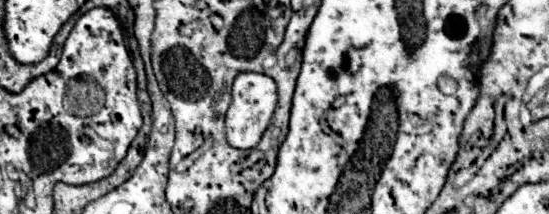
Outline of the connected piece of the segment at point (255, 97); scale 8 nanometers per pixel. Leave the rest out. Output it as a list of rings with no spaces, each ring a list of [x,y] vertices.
[[[243,72],[235,78],[233,82],[233,100],[227,110],[227,142],[233,148],[249,150],[255,148],[263,136],[263,132],[269,126],[269,120],[273,116],[275,104],[277,104],[277,88],[273,78],[265,74],[255,74],[255,72]]]

